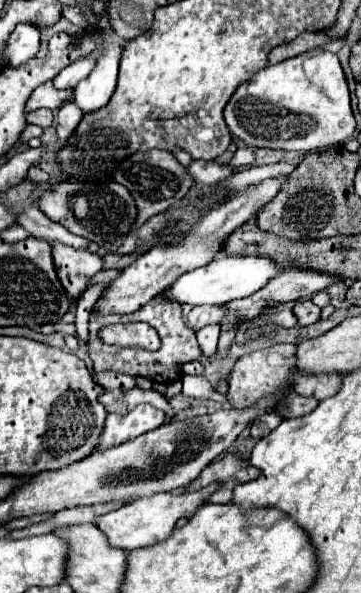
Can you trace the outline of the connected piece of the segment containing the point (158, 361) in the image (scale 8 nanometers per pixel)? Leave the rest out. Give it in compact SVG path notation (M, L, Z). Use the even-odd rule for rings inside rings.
M158 294L156 298L152 298L148 304L144 304L140 310L132 312L132 314L100 314L100 312L92 312L90 314L90 338L86 342L90 358L94 362L94 370L120 370L126 374L134 374L134 376L142 376L152 380L154 384L170 384L174 380L178 380L182 376L180 368L186 362L194 362L202 356L202 350L196 342L194 332L186 326L184 316L182 316L182 304L170 298L164 298L164 294ZM114 322L146 322L150 324L160 340L162 340L162 348L158 352L146 352L142 348L118 348L118 346L106 346L96 338L96 328L102 328L106 324L114 324Z

